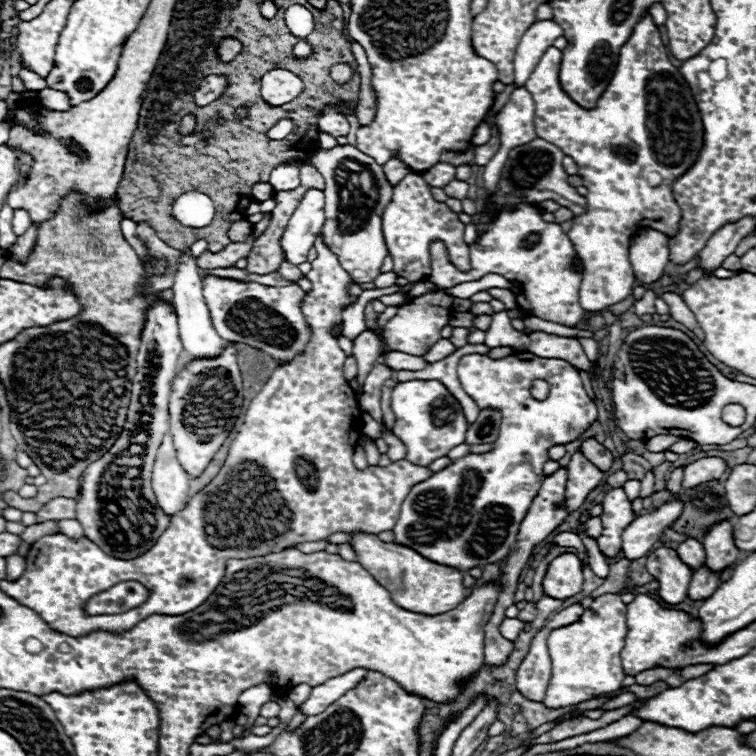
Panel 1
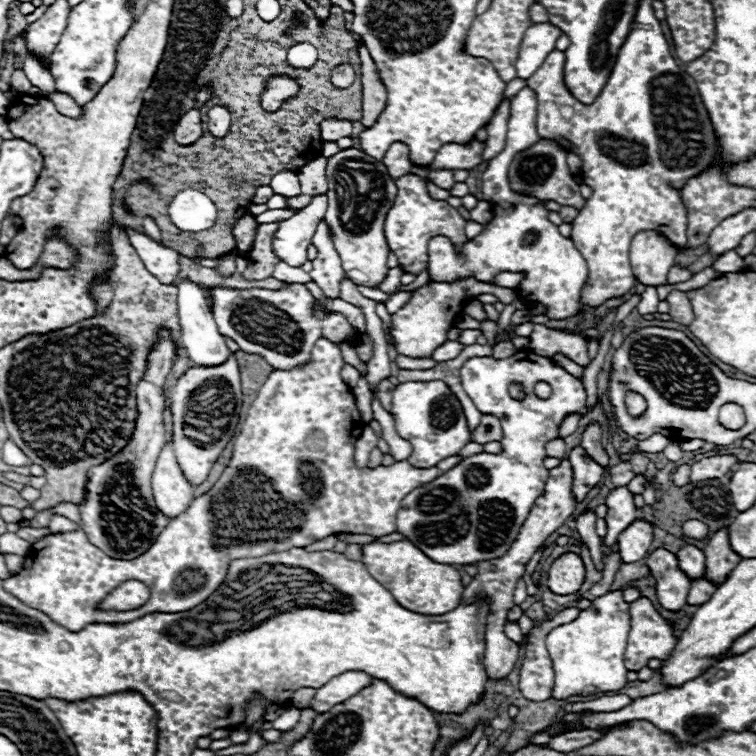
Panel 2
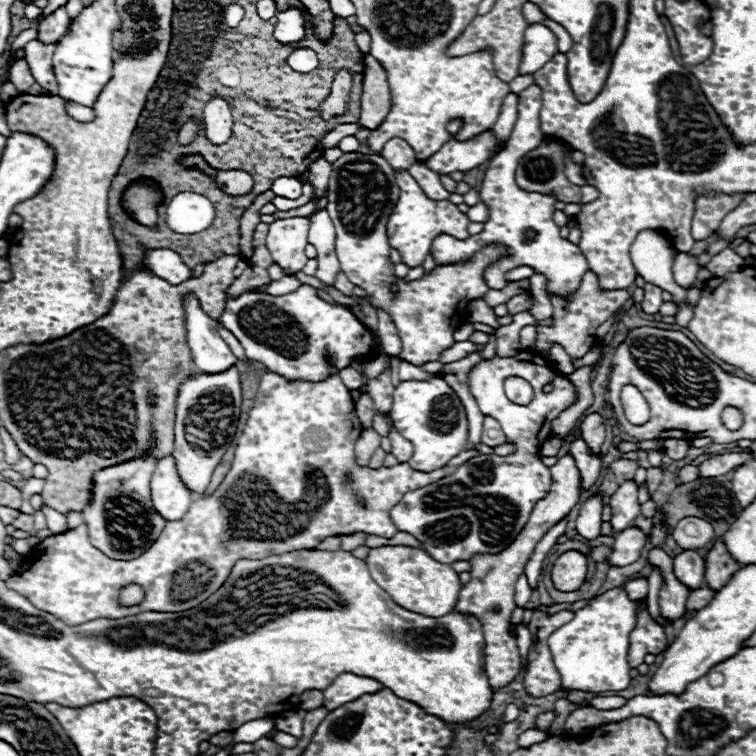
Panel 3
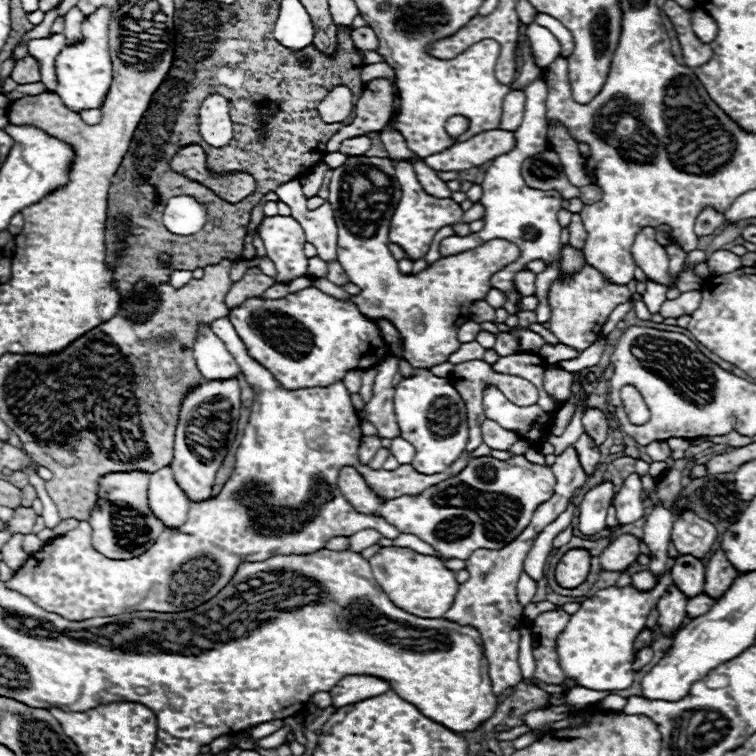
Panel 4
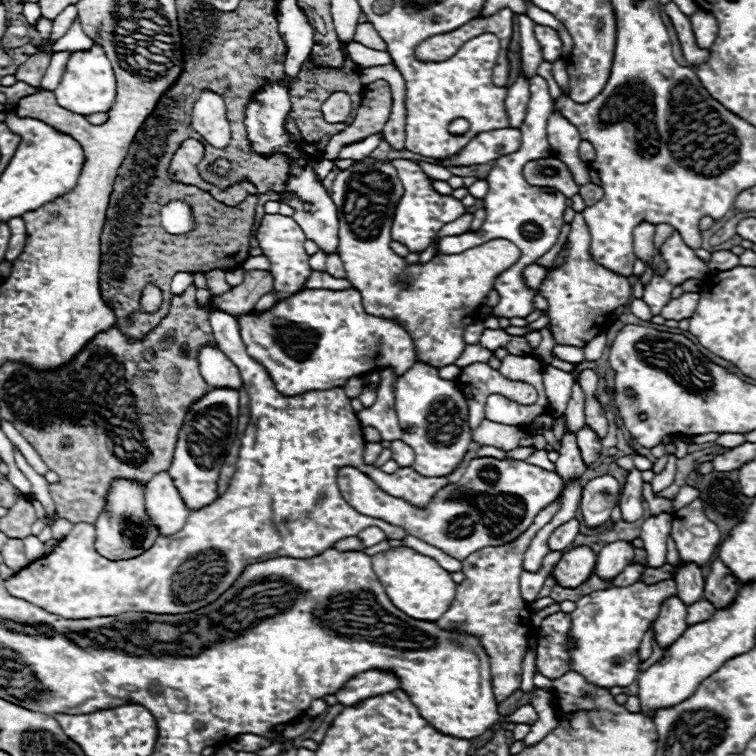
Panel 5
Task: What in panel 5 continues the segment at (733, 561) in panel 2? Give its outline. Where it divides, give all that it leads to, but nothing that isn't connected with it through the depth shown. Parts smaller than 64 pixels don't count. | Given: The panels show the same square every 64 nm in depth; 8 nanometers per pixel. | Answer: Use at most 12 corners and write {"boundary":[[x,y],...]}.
{"boundary":[[716,558],[706,576],[704,598],[716,610],[738,594],[732,572]]}

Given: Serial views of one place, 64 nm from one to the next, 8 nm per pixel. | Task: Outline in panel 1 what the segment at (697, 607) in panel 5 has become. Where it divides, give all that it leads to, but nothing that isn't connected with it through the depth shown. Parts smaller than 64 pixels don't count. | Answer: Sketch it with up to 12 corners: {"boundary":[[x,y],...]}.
{"boundary":[[702,566],[692,576],[688,598],[706,600],[718,586],[718,574]]}

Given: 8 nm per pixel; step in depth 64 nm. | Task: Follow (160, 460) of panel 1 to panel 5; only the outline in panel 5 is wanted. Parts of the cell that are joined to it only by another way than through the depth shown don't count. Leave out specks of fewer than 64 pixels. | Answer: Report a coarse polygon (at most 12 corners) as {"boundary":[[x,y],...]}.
{"boundary":[[156,474],[146,514],[162,536],[176,534],[188,508],[172,478]]}

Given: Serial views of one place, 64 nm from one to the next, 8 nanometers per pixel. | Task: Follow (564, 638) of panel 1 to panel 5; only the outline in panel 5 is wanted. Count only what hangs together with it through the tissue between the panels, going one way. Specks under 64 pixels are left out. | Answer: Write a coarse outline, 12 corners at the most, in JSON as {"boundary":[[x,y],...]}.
{"boundary":[[612,586],[570,614],[572,670],[630,686],[638,646],[676,588]]}

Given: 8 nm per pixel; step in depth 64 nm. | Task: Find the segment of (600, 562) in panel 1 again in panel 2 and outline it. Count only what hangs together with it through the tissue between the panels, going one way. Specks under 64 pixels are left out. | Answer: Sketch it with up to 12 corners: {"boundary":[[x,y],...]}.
{"boundary":[[594,510],[576,518],[576,530],[588,546],[592,560],[602,570],[600,536]]}

